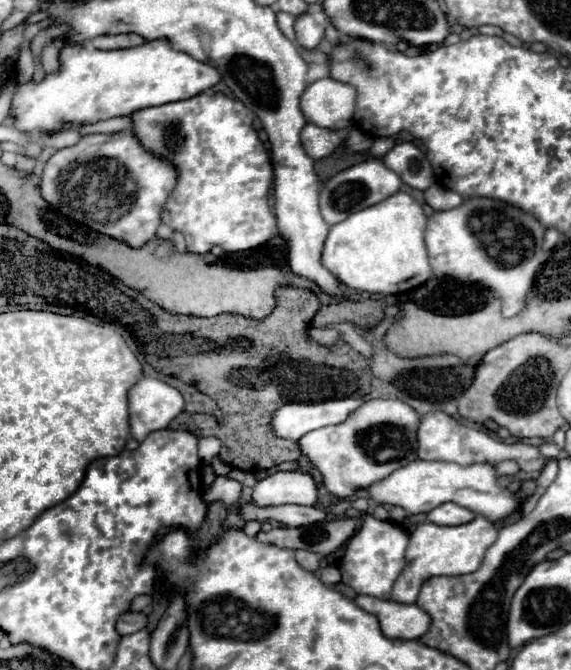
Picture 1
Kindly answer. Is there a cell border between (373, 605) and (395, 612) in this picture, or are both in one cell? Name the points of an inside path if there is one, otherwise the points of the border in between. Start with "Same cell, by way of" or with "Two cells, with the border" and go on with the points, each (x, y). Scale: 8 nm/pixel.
Same cell, by way of (384, 607)

